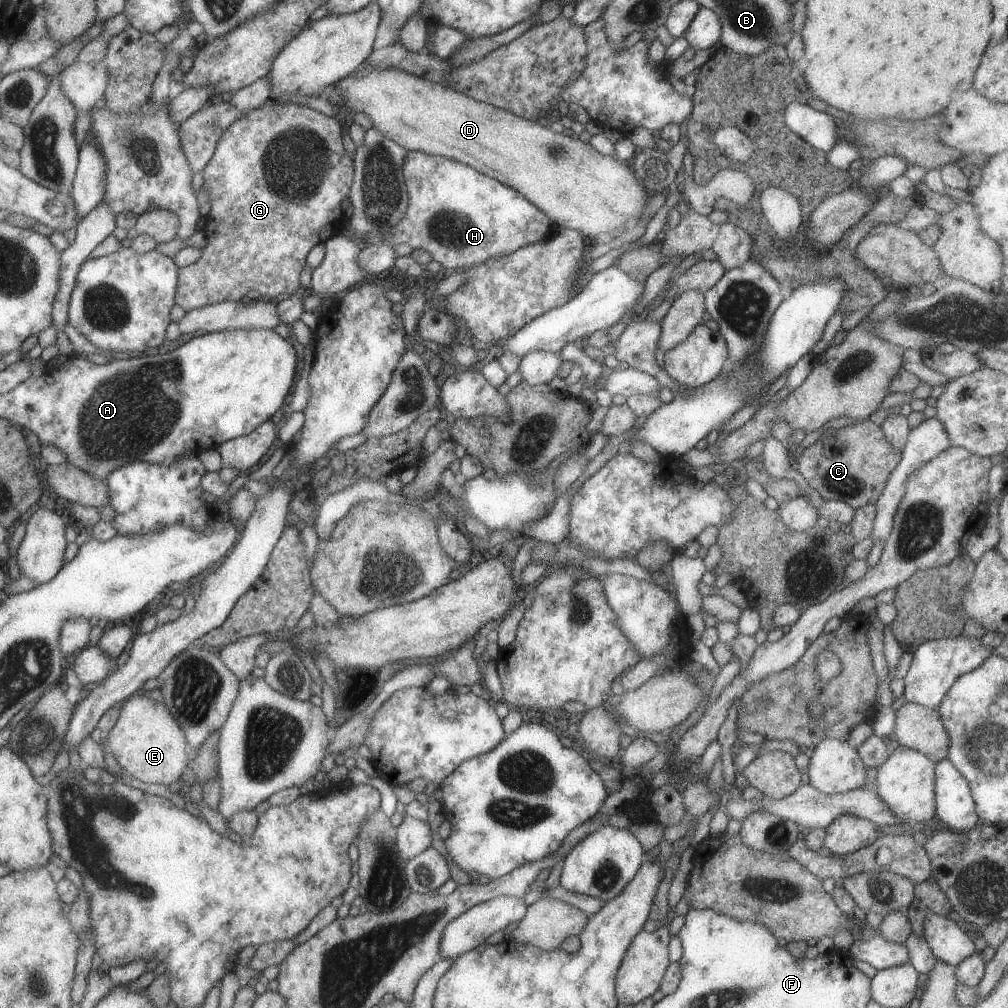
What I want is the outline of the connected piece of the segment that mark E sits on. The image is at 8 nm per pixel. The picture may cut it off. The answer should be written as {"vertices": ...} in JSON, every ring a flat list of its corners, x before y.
{"vertices":[[141,693,128,697,119,708,116,724,105,734,105,751,113,755,126,777,165,786,183,777,191,760,190,751,181,728,169,715,167,708,162,703,145,698]]}

